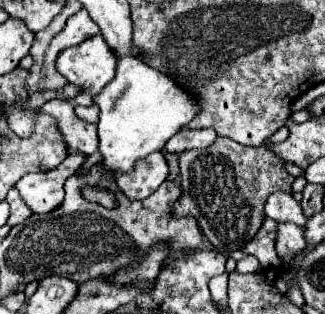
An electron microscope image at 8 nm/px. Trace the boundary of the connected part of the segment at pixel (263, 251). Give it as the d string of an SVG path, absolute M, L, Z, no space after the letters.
M270 217L264 219L260 231L242 247L246 255L254 255L264 269L278 267L278 255L274 251L274 237L276 237L276 221Z

